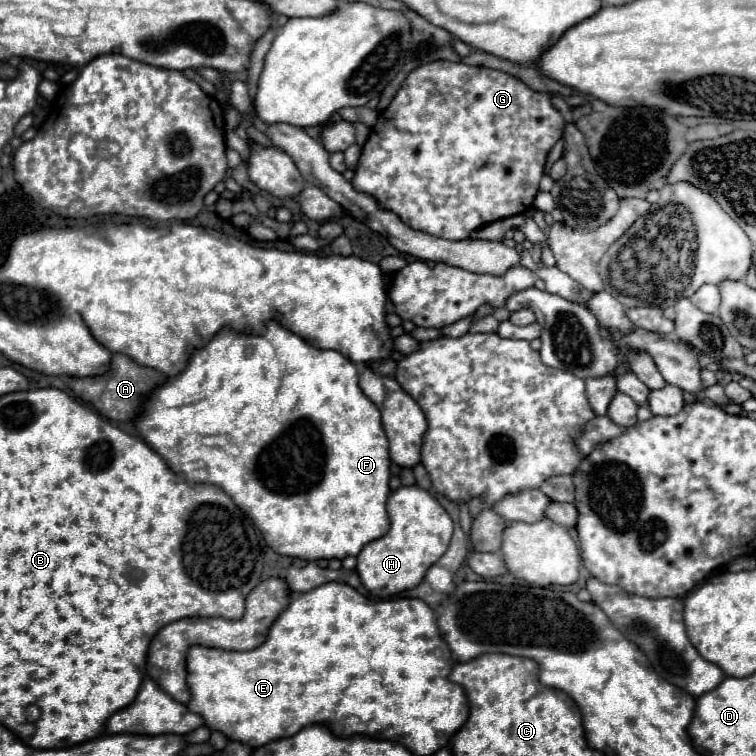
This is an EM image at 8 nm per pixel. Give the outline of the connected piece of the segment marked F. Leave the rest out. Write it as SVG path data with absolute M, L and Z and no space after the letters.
M269 322L269 332L271 336L257 338L257 336L243 336L229 330L221 330L207 346L193 352L187 368L179 376L169 378L167 384L159 386L149 396L149 400L143 404L143 414L137 418L135 426L143 434L145 442L167 460L173 472L183 474L187 482L191 484L203 482L223 488L231 496L231 500L255 522L265 542L277 554L297 556L303 560L333 560L333 558L343 560L347 556L357 556L363 544L377 540L389 528L387 496L391 494L389 490L391 460L387 452L387 438L381 426L379 408L359 388L359 366L355 366L343 354L335 350L315 348L297 334L279 326L277 322Z

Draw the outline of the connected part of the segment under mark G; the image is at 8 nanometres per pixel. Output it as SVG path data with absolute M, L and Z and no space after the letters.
M455 62L423 64L407 76L407 80L403 82L399 92L395 94L389 108L379 114L379 120L373 126L369 140L365 142L365 156L361 154L361 160L355 168L355 176L353 176L351 184L361 192L373 194L383 208L393 210L411 228L427 232L431 236L447 238L447 240L463 240L463 238L469 238L469 232L483 228L491 222L497 222L501 218L521 214L533 204L533 198L539 190L539 180L543 176L543 166L545 166L547 154L555 146L555 142L561 138L563 122L565 122L563 116L551 106L549 94L535 92L535 90L527 88L521 80L517 80L505 72L491 70L491 68L475 68L475 66L467 66L463 62L461 64L455 64Z

